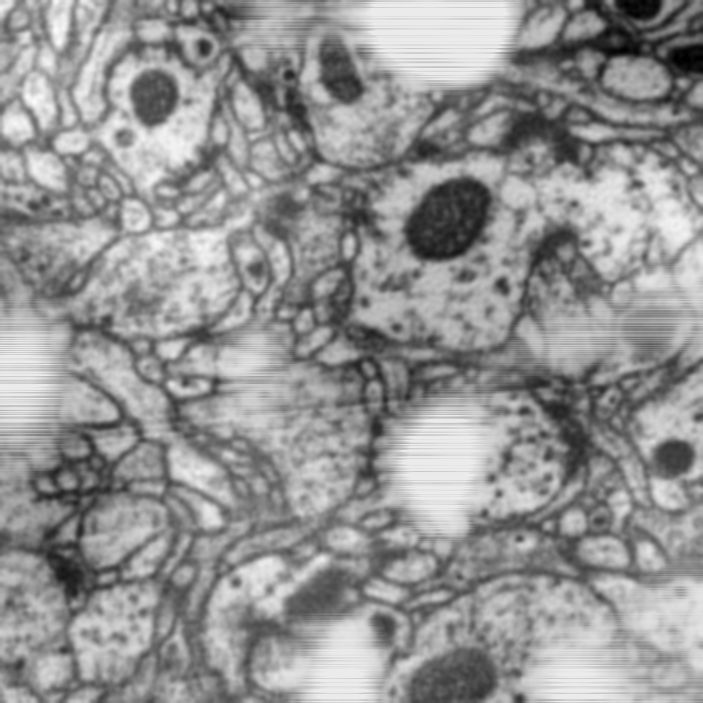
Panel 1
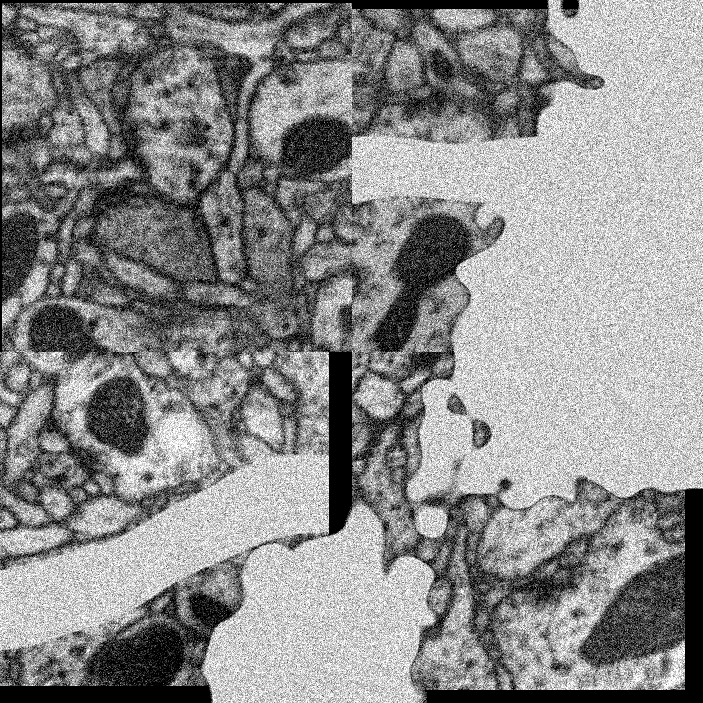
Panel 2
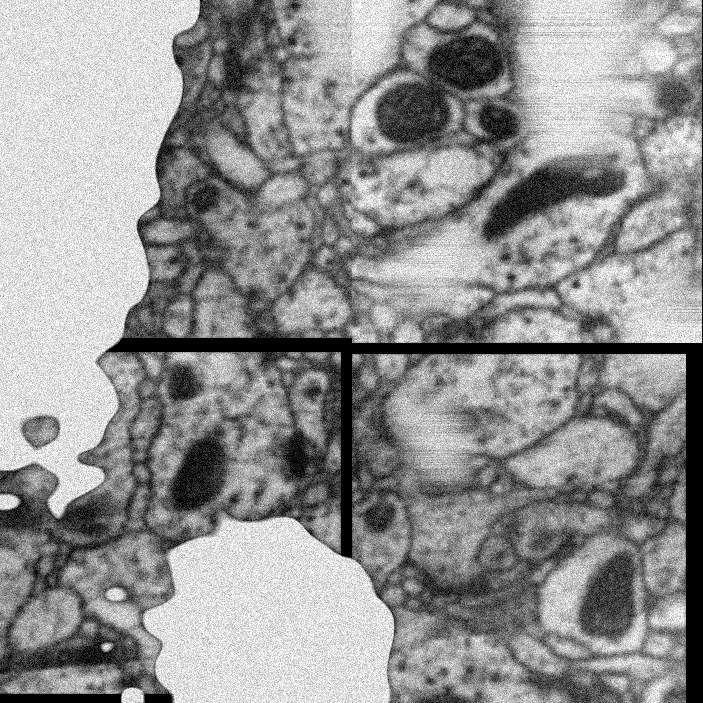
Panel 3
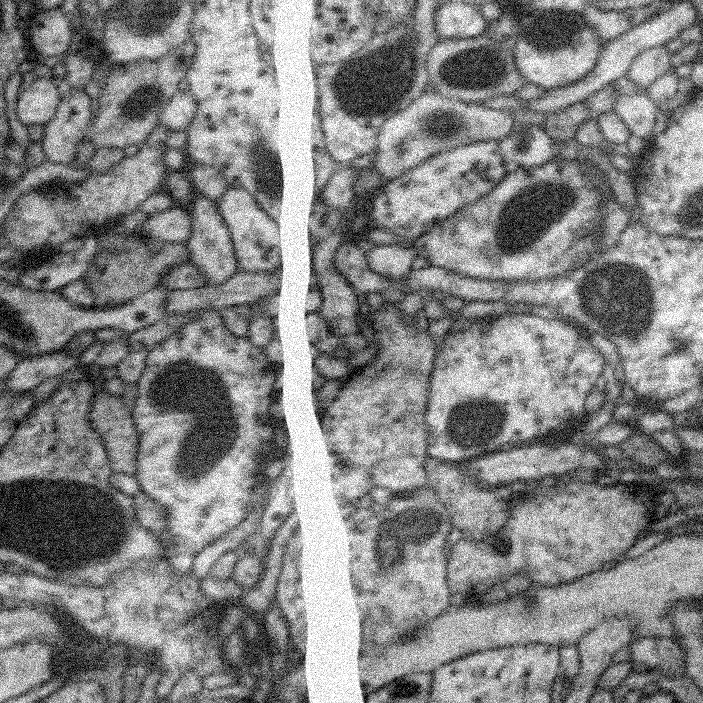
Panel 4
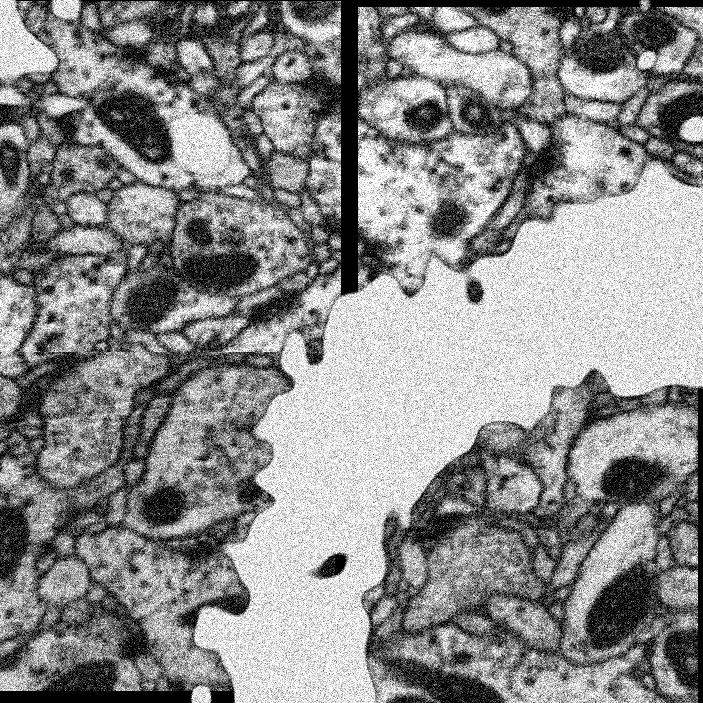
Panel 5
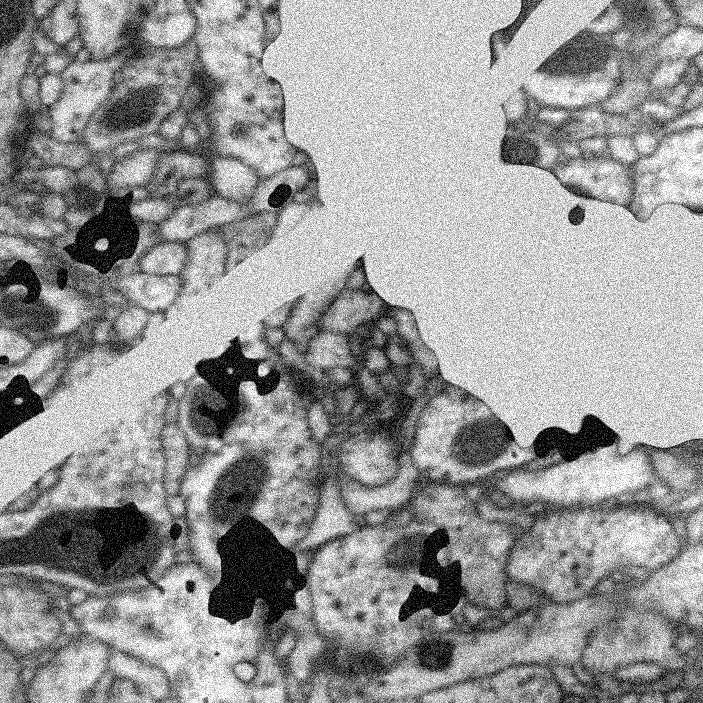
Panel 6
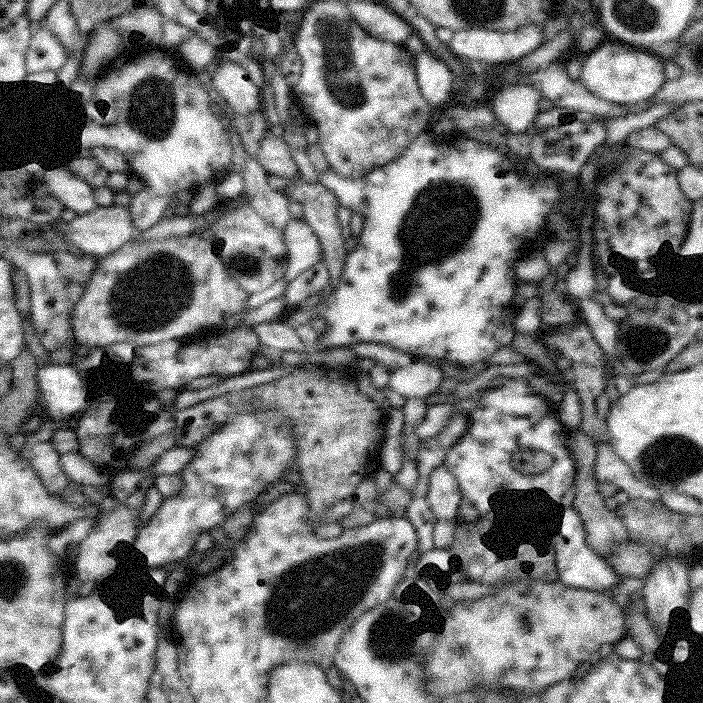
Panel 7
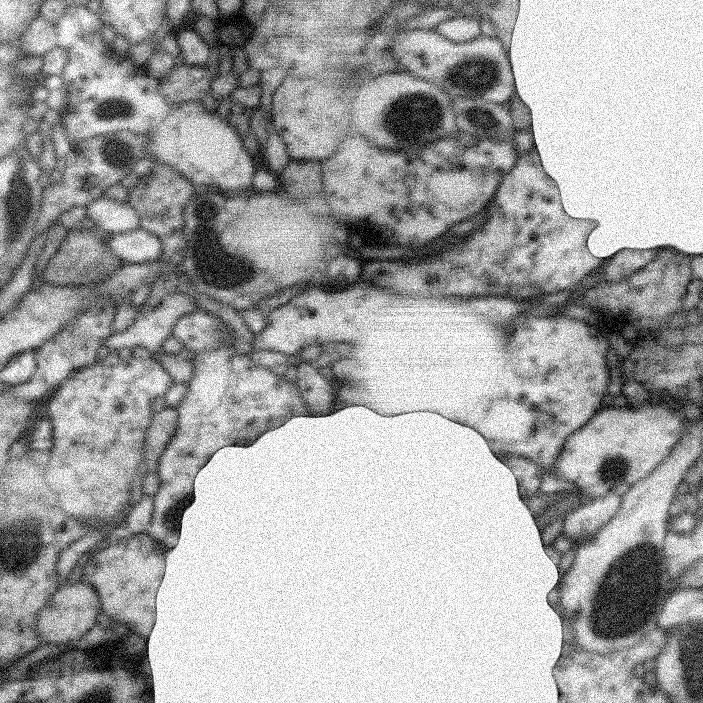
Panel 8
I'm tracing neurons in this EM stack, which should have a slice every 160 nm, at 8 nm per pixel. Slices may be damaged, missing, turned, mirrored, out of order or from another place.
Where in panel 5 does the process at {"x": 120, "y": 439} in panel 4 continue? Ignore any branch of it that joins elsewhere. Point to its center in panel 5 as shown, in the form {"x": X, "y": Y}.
{"x": 155, "y": 412}

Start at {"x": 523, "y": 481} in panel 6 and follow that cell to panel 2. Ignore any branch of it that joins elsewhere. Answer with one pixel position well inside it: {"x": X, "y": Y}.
{"x": 311, "y": 121}

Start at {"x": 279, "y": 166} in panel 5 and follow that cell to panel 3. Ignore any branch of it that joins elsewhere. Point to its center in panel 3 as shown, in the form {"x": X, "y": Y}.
{"x": 319, "y": 168}

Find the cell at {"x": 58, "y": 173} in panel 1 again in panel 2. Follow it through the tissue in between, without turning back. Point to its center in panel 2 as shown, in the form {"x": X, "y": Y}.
{"x": 55, "y": 500}

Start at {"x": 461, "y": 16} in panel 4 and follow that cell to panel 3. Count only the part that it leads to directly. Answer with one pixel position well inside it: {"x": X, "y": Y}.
{"x": 448, "y": 18}

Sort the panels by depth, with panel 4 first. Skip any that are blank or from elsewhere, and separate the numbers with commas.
4, 6, 3, 8, 5, 2, 7, 1

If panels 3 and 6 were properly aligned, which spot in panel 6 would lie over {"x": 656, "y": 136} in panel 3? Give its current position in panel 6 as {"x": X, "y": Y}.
{"x": 671, "y": 159}

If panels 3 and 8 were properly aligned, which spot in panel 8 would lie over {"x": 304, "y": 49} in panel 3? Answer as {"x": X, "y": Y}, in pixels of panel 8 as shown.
{"x": 303, "y": 63}

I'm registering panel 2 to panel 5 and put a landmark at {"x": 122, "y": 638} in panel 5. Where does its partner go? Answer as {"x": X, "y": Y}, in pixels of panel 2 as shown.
{"x": 481, "y": 682}

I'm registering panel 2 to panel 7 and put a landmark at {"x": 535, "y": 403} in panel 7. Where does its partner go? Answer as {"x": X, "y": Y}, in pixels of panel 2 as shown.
{"x": 188, "y": 67}

